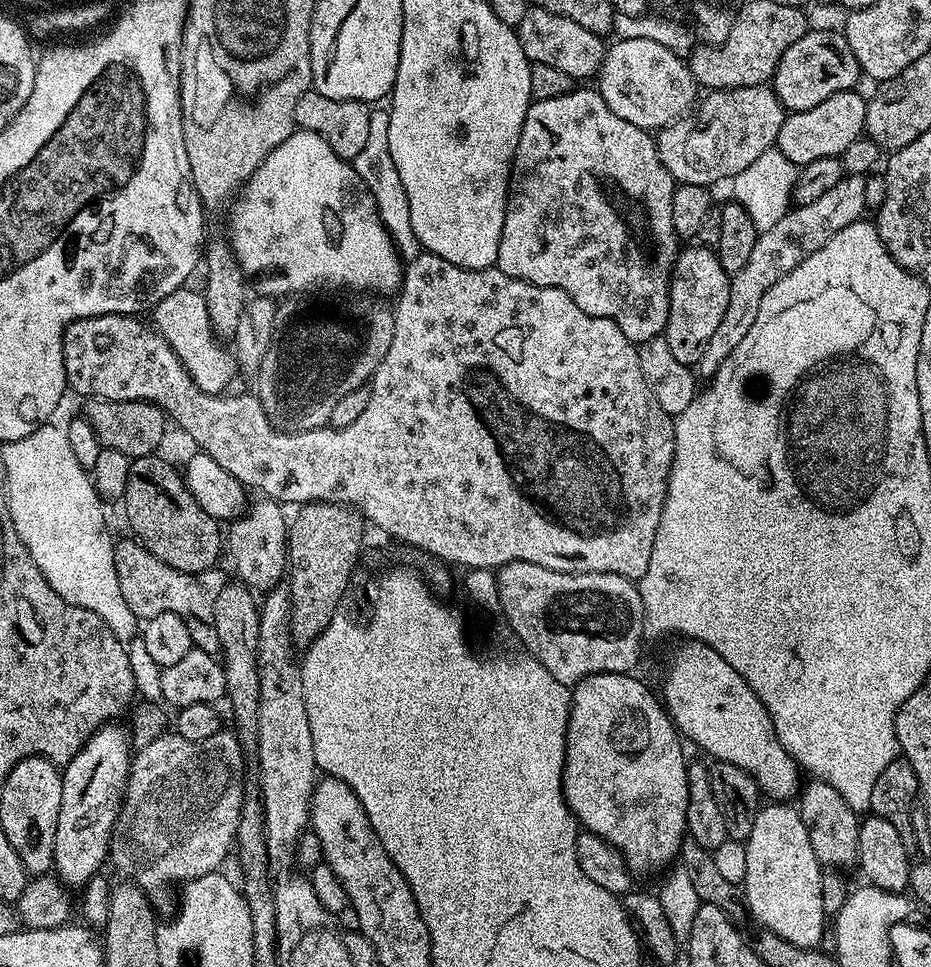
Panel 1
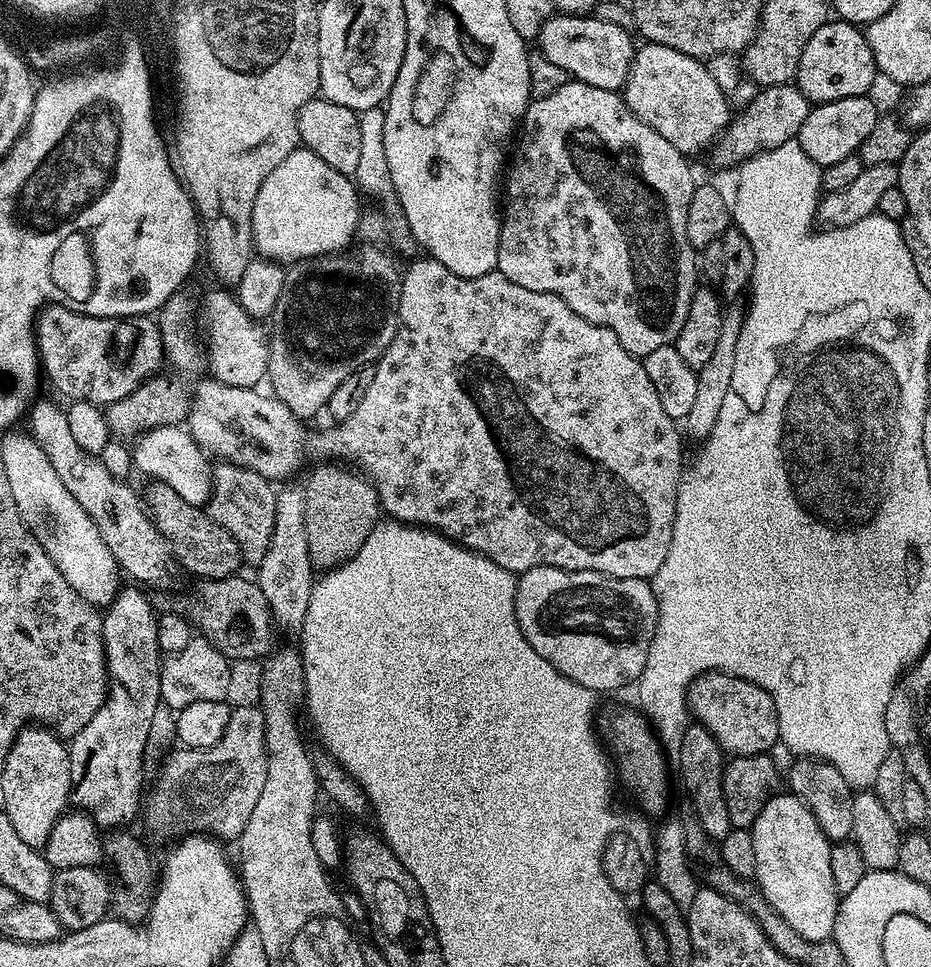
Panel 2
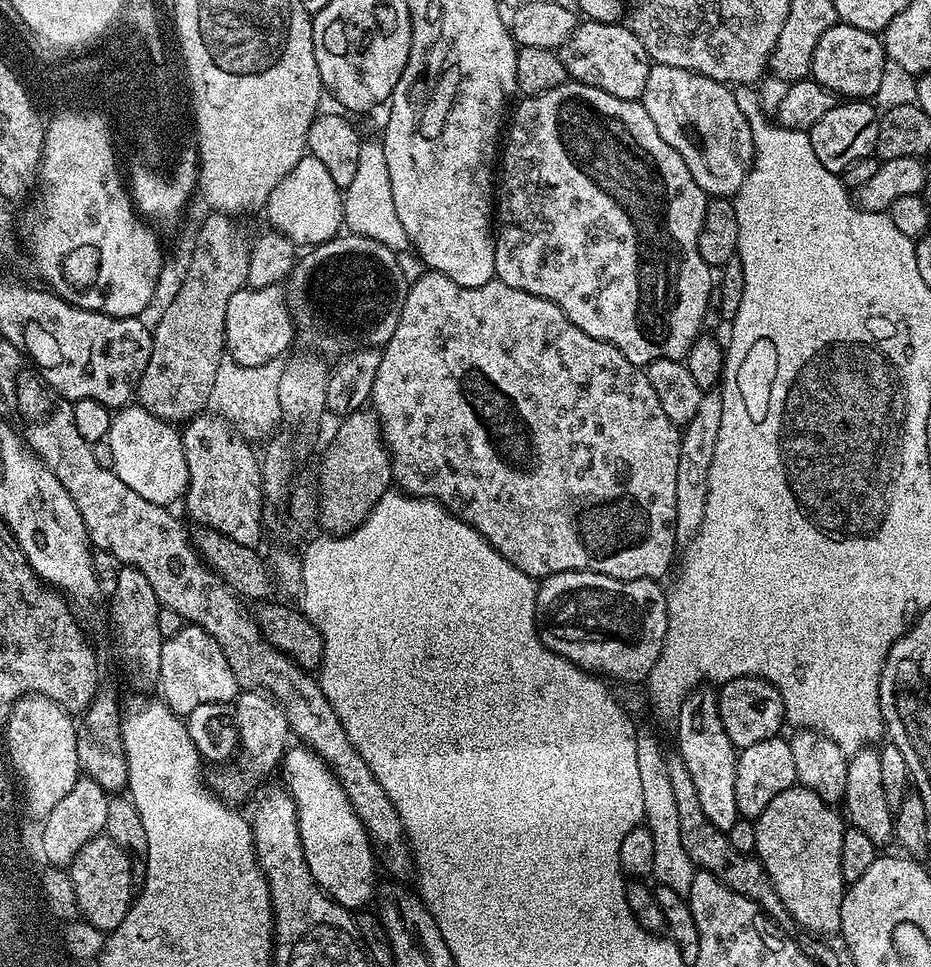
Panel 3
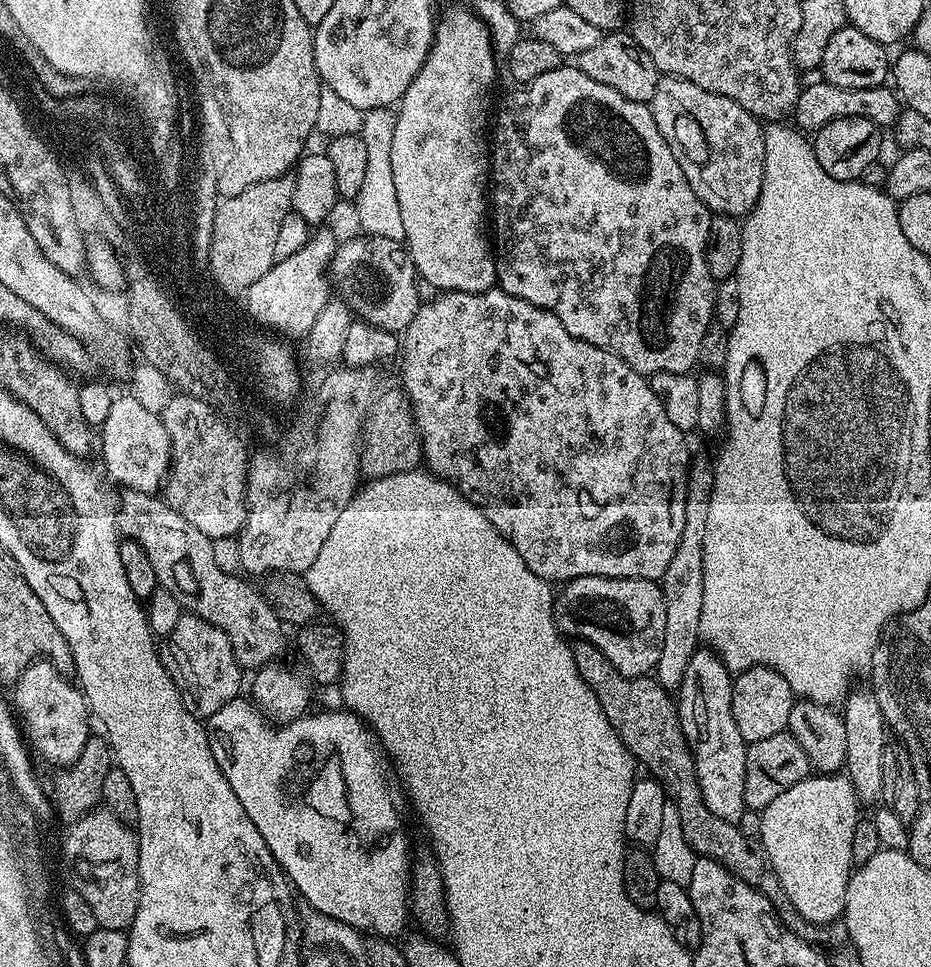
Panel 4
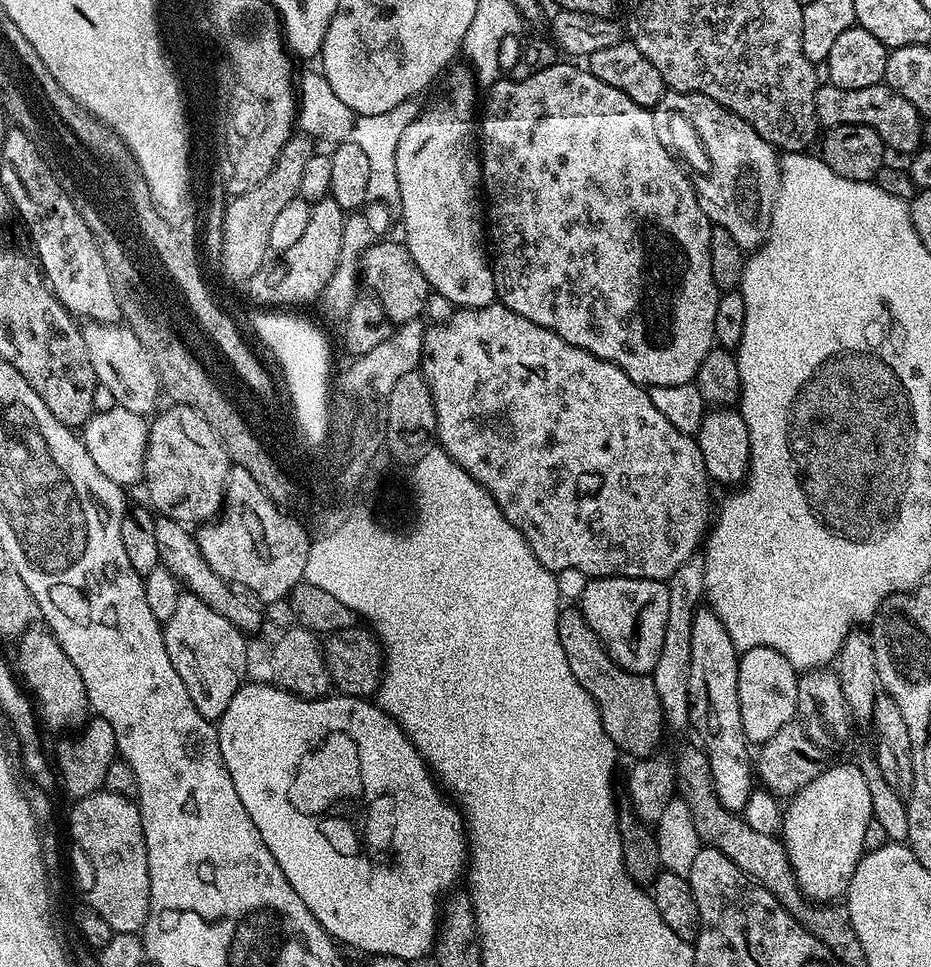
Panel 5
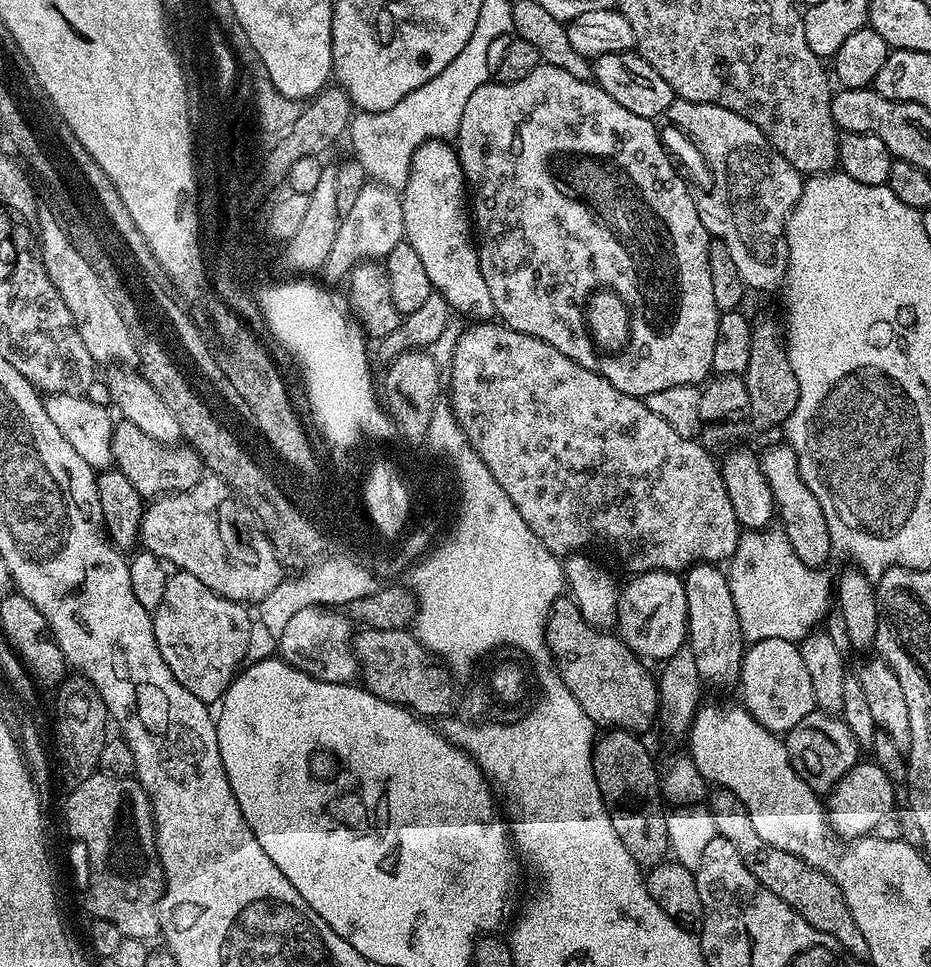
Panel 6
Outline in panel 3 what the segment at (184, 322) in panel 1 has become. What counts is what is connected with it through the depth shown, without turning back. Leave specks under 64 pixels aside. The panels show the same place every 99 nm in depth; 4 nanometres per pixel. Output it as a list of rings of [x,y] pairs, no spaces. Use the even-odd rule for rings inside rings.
[[[271,284],[265,288],[245,286],[230,297],[226,306],[226,322],[224,323],[224,343],[227,355],[233,362],[244,367],[262,366],[271,359],[285,355],[292,344],[292,335],[298,329],[288,309],[288,298],[280,284]]]

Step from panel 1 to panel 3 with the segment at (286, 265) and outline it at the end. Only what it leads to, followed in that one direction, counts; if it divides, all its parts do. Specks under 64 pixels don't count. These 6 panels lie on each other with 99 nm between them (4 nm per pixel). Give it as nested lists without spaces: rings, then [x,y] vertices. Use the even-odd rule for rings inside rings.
[[[305,154],[298,166],[294,166],[294,170],[290,170],[290,174],[286,174],[278,186],[274,186],[266,205],[267,212],[268,220],[272,223],[269,225],[275,231],[289,236],[298,246],[315,246],[332,239],[341,231],[344,218],[342,190],[334,178],[330,178],[326,166],[318,162],[318,158]]]

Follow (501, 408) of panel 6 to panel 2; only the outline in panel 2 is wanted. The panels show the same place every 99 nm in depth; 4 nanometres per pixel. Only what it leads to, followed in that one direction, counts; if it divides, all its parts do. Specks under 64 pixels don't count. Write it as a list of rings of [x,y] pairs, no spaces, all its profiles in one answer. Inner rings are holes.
[[[413,259],[413,264],[402,272],[400,324],[396,328],[396,337],[376,361],[374,379],[366,389],[358,410],[354,410],[350,418],[339,421],[332,426],[336,428],[328,428],[325,432],[307,432],[300,425],[303,423],[281,400],[268,394],[262,396],[256,388],[226,386],[221,380],[207,378],[201,379],[200,385],[195,385],[192,409],[188,411],[186,421],[186,427],[196,443],[205,453],[220,456],[216,458],[246,470],[254,470],[273,482],[291,481],[304,460],[347,462],[372,481],[381,509],[391,519],[441,532],[447,540],[453,540],[472,552],[481,552],[490,558],[490,562],[513,574],[534,570],[534,566],[554,566],[565,568],[568,572],[601,572],[614,578],[651,581],[652,576],[658,574],[658,566],[662,566],[662,561],[666,559],[666,550],[670,550],[676,499],[686,459],[684,444],[676,429],[679,428],[677,421],[672,420],[666,410],[662,410],[662,401],[646,375],[641,357],[631,356],[622,342],[618,342],[614,330],[586,322],[586,318],[574,314],[574,310],[570,310],[560,296],[526,290],[510,282],[510,278],[498,271],[482,274],[481,277],[460,277],[436,259],[418,259]]]

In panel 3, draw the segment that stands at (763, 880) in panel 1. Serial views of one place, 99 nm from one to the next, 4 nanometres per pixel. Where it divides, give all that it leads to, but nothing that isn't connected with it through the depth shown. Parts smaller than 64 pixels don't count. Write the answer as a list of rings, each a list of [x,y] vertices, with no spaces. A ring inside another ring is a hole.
[[[795,787],[782,790],[760,816],[755,817],[756,851],[761,866],[766,870],[770,882],[774,882],[774,890],[778,890],[778,898],[790,910],[801,929],[809,928],[812,932],[840,932],[840,911],[844,901],[846,883],[842,876],[841,849],[845,821],[841,813],[833,805],[827,804],[817,792],[808,788]]]

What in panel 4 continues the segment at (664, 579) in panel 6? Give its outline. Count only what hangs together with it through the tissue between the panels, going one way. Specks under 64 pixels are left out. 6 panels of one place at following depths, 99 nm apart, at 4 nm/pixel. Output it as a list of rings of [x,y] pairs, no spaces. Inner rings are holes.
[[[583,576],[582,578],[574,578],[567,581],[561,588],[564,589],[561,592],[559,589],[552,606],[552,617],[556,619],[556,627],[560,629],[565,637],[585,640],[594,646],[598,646],[598,650],[608,659],[610,666],[614,666],[614,670],[618,670],[618,674],[623,676],[646,676],[655,669],[658,662],[658,654],[662,654],[662,633],[666,630],[666,602],[664,601],[664,592],[660,589],[657,581],[619,580],[613,576]]]

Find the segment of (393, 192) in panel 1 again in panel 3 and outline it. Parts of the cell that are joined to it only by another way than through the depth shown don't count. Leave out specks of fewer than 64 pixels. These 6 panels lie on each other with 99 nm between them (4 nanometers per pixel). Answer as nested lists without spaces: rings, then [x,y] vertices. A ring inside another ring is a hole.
[[[365,139],[361,143],[358,174],[354,174],[354,182],[350,182],[350,186],[343,189],[342,199],[344,201],[342,224],[351,235],[365,236],[374,242],[382,242],[382,246],[397,254],[409,251],[408,235],[406,230],[402,230],[398,210],[394,210],[394,194],[390,194],[390,170],[386,170],[384,145],[379,139]]]

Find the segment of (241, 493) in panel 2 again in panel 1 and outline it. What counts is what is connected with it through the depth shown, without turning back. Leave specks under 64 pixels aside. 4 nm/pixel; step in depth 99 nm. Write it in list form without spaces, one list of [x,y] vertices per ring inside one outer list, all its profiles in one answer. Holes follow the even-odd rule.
[[[256,498],[256,501],[247,505],[243,516],[231,521],[226,528],[226,552],[236,559],[236,572],[239,583],[248,585],[257,593],[263,594],[269,588],[275,588],[285,579],[289,571],[288,562],[288,526],[289,521],[284,520],[285,509],[274,500]]]

